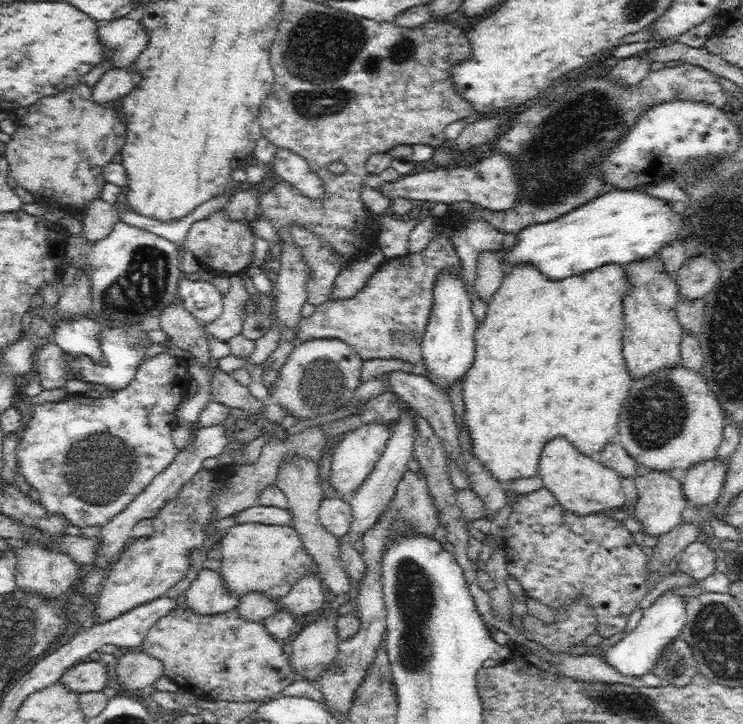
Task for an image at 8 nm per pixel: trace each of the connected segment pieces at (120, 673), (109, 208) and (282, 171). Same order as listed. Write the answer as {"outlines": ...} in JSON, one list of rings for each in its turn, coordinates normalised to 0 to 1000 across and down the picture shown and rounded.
{"outlines":[[[[194,899],[166,903],[155,920],[157,942],[170,953],[190,953],[203,948],[221,934],[218,913],[202,907]]],[[[127,273],[110,293],[112,326],[120,337],[127,337],[132,331],[143,329],[151,320],[152,312],[162,305],[159,290],[152,282]]],[[[374,204],[366,222],[366,236],[409,271],[416,271],[420,276],[436,273],[433,247],[417,233],[408,215],[384,204]]]]}

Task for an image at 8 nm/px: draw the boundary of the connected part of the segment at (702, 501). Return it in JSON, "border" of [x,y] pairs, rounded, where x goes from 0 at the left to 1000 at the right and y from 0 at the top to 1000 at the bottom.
{"border":[[[956,634],[937,641],[923,652],[923,659],[917,663],[918,678],[925,693],[934,695],[939,703],[957,702],[970,685],[974,669],[978,641],[969,634]]]}

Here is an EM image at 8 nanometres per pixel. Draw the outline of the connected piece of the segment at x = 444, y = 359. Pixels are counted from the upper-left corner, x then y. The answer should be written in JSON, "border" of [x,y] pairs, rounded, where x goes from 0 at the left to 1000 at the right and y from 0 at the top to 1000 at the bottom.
{"border":[[[599,372],[587,381],[581,401],[581,425],[576,436],[573,456],[568,461],[567,492],[575,511],[572,517],[583,530],[603,543],[614,525],[623,525],[630,508],[638,500],[639,470],[645,445],[635,428],[631,403],[627,401],[623,383]]]}

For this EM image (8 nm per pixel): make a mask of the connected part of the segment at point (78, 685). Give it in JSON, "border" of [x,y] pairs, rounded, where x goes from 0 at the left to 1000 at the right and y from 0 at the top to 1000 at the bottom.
{"border":[[[131,907],[124,913],[102,916],[92,923],[78,941],[106,957],[137,954],[140,949],[148,946],[143,917]]]}

